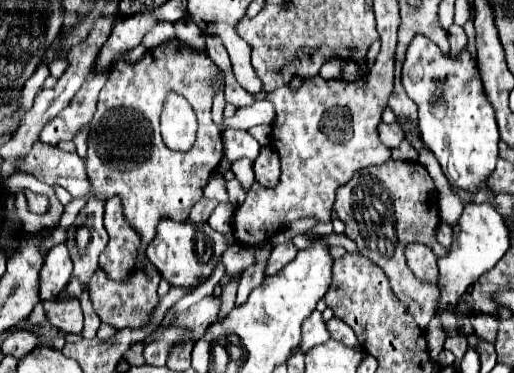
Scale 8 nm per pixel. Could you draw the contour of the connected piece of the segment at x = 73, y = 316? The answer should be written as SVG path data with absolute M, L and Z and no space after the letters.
M59 299L43 301L51 325L59 327L65 333L81 333L83 329L83 311L77 299Z

